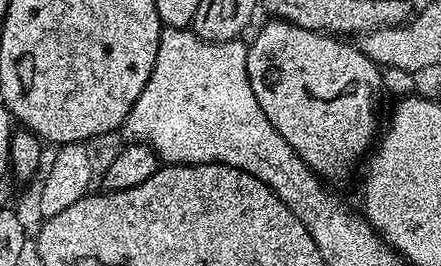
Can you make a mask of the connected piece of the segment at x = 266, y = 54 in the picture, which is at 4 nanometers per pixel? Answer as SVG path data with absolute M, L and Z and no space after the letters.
M269 18L264 22L266 24L254 34L253 41L250 39L247 44L247 78L251 78L255 99L263 106L267 122L283 134L311 171L326 181L341 180L352 170L353 164L360 165L366 159L378 139L377 95L381 92L382 69L358 50L356 43L323 32L303 30L282 20Z

